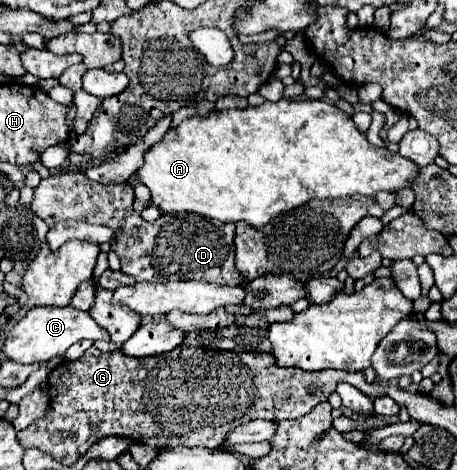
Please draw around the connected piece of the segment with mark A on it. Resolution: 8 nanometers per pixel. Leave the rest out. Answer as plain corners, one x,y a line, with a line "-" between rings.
279,99
277,103
273,101
265,101
263,105
259,107
245,107
245,109
229,109
229,111
213,111
209,117
201,119
201,117
189,117
187,121
183,121
177,129
177,135
175,131
167,131
165,137
155,143
153,147
149,147
149,151
145,153
145,163
137,169
137,175
141,179
141,183
145,183
151,191
151,203
153,205
159,205
163,213
199,213
203,217
209,217
209,219
217,219
221,223
237,223
237,221
247,221
249,225
253,227
263,227
267,225
273,217
285,213
285,211
291,211
299,205
305,205
309,203
311,199
351,199
355,195
361,195
361,197
373,197
377,195
379,191
389,191
389,193
397,193
399,189
405,189
405,187
411,187
413,179
419,175
419,165
413,163
411,159
407,157
401,157
399,153
391,153
389,149
385,147
375,147
367,141
367,135
363,131
359,131
351,119
351,115
347,115
345,111
341,111
339,107
335,107
333,103
325,101
325,99

